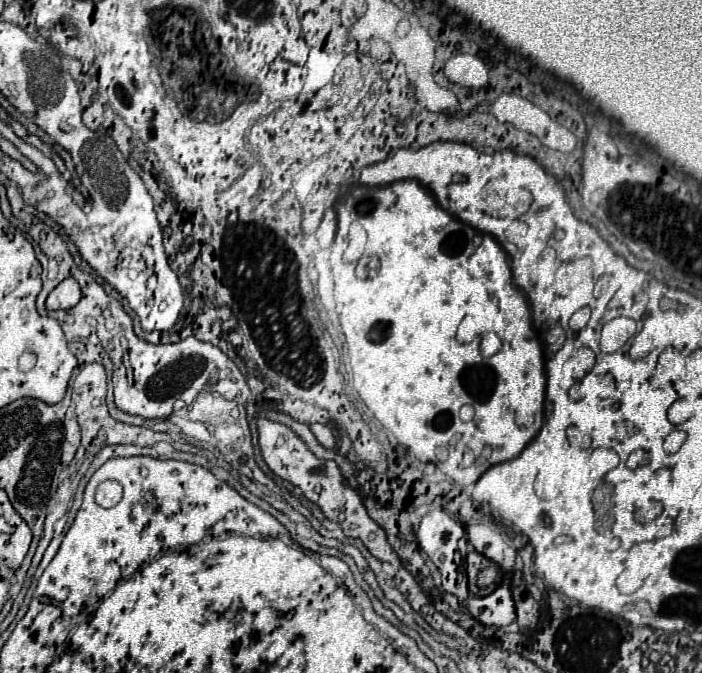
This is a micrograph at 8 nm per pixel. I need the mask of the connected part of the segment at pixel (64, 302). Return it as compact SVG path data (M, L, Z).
M75 279L61 281L47 297L47 309L71 309L81 299L81 287Z

